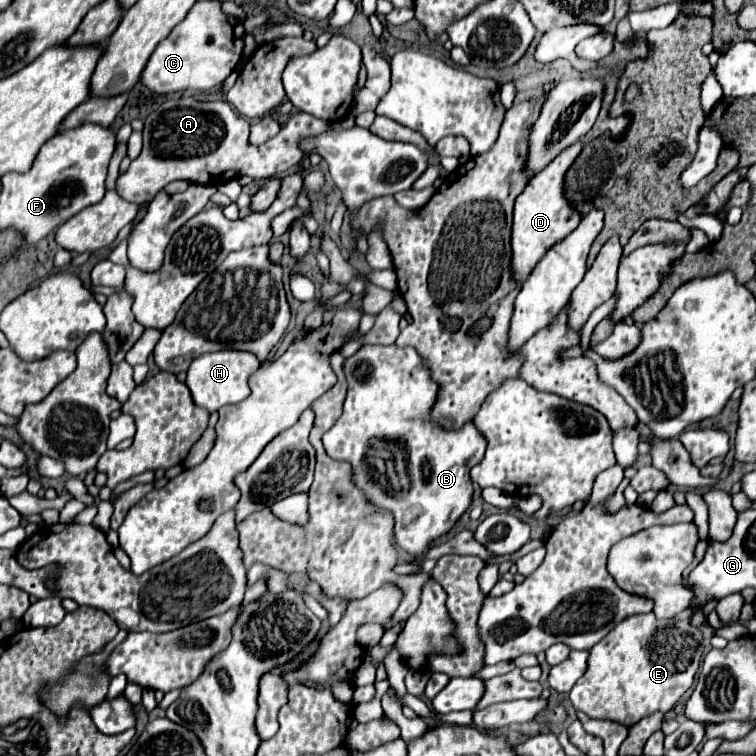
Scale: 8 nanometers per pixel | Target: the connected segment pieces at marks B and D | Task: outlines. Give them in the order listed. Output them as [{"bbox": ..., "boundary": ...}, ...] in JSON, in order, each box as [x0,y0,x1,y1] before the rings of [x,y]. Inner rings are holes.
[{"bbox":[324,345,486,555],"boundary":[[[364,345],[358,353],[344,361],[344,373],[348,381],[344,413],[334,427],[324,433],[324,449],[332,459],[352,465],[352,481],[360,487],[360,491],[364,491],[368,503],[384,507],[394,515],[396,543],[412,555],[422,555],[430,543],[446,533],[470,507],[472,481],[468,473],[478,459],[484,457],[486,439],[472,421],[456,431],[446,431],[432,421],[430,411],[436,403],[438,383],[432,379],[430,369],[424,365],[424,359],[414,347],[400,349],[396,345]],[[370,449],[372,459],[368,459]],[[392,483],[396,497],[388,497]]]},{"bbox":[512,143,582,281],"boundary":[[[574,143],[572,147],[566,147],[544,171],[532,177],[532,181],[526,185],[522,195],[516,199],[514,205],[514,225],[512,225],[512,269],[514,277],[524,281],[530,271],[536,267],[536,263],[544,257],[544,253],[562,241],[568,233],[572,233],[580,223],[580,213],[570,207],[568,199],[564,199],[564,175],[568,167],[576,161],[576,157],[582,151],[582,143]]]}]

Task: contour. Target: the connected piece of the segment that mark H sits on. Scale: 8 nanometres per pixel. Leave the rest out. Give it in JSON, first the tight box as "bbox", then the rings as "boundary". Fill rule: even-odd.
{"bbox":[186,351,260,413],"boundary":[[[218,351],[218,353],[206,353],[200,355],[188,369],[188,377],[186,377],[186,385],[192,393],[192,399],[198,407],[208,409],[210,413],[218,411],[224,405],[234,405],[240,403],[242,399],[246,399],[250,395],[250,387],[248,387],[248,377],[260,367],[260,361],[256,359],[256,355],[248,353],[248,351]]]}

